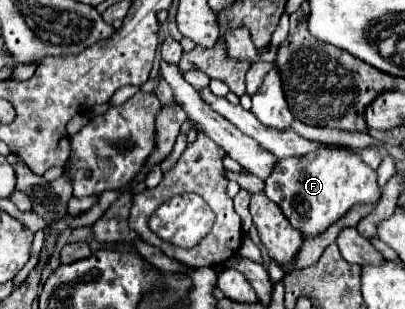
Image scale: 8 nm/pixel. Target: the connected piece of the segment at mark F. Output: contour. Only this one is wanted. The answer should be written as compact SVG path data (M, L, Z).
M323 145L317 153L309 153L309 157L279 159L273 177L265 181L265 193L283 209L289 223L299 229L303 237L323 233L345 215L351 205L375 203L381 195L375 169L369 169L369 165L365 165L353 149L345 149L345 145Z

